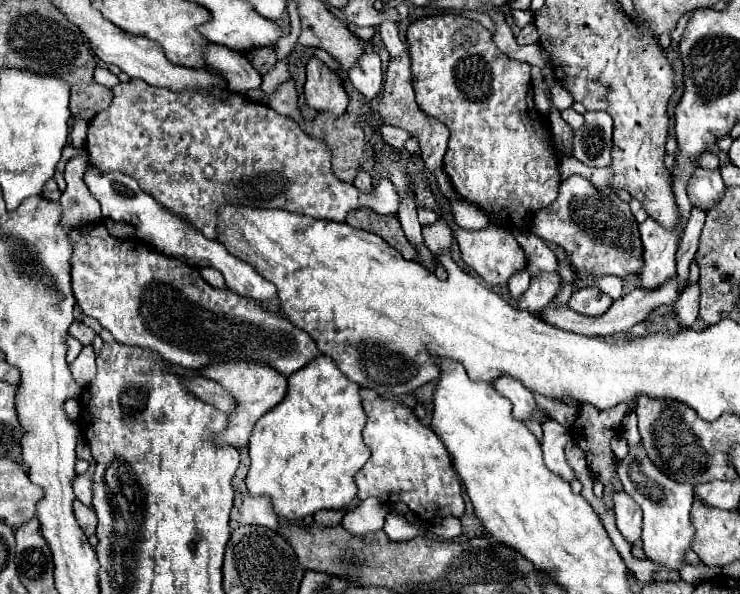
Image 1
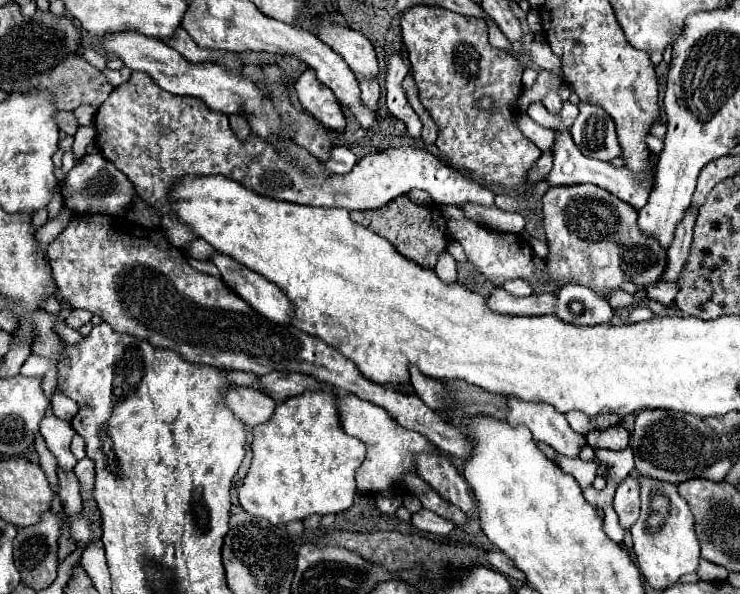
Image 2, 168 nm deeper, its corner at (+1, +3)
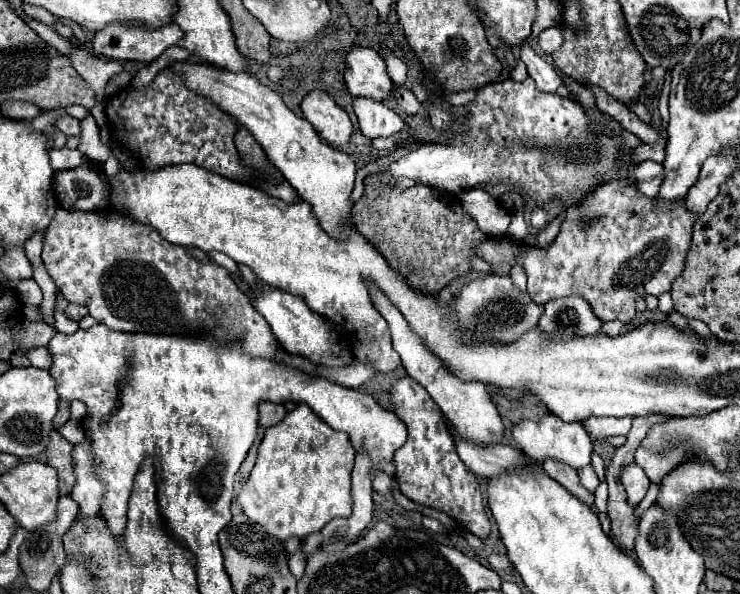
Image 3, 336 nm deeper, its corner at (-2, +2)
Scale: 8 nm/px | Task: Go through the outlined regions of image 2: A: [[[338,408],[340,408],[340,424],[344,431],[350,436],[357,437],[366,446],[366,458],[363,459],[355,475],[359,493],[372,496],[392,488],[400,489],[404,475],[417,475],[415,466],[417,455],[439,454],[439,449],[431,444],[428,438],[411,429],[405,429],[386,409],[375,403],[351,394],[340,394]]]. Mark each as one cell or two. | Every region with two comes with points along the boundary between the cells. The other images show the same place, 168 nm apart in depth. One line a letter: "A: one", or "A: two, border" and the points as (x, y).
A: one

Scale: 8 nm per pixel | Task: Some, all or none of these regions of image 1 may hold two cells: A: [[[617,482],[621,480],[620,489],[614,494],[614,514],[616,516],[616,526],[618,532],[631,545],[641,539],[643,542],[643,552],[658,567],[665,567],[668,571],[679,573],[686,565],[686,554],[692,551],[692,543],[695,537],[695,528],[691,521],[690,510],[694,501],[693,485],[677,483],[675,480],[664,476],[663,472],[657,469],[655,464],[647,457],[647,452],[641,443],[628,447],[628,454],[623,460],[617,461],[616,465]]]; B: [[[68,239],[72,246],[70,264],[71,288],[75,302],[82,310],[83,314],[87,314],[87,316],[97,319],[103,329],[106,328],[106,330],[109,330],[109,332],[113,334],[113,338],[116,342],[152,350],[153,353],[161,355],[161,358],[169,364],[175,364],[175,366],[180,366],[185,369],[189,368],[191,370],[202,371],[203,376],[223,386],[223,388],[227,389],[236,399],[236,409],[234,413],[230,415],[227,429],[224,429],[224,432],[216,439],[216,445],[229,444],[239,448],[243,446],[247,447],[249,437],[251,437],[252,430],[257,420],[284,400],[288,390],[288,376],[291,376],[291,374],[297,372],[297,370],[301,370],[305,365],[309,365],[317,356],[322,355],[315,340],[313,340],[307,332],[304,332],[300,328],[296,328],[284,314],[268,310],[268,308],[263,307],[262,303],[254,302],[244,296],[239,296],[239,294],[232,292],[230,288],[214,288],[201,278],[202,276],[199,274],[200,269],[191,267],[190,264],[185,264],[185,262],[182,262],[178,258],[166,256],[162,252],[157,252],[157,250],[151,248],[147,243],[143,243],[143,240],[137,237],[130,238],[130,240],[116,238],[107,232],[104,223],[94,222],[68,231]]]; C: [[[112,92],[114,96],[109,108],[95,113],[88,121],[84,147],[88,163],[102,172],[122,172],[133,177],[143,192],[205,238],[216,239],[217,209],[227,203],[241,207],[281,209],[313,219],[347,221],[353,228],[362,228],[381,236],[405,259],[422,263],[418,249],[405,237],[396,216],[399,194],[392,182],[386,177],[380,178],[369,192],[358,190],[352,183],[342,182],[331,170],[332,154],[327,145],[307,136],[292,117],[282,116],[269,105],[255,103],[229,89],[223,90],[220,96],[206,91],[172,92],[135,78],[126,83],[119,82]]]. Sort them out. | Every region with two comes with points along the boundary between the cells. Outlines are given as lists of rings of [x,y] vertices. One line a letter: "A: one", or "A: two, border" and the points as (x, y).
A: two, border (620, 489), (626, 491), (636, 501), (641, 510), (640, 537)
B: two, border (201, 370), (210, 363), (244, 360), (265, 364), (287, 377)
C: two, border (395, 215), (379, 214), (369, 207), (360, 207), (353, 209), (345, 217), (346, 220)

